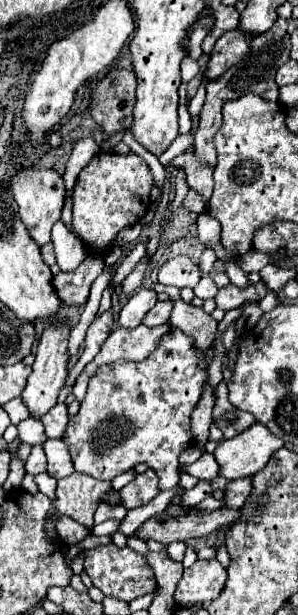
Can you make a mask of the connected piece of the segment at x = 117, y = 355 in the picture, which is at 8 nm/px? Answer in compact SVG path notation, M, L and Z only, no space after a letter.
M168 323L158 325L158 327L138 325L138 329L124 329L124 327L114 329L108 335L106 343L102 345L100 353L92 359L92 363L86 365L86 369L76 379L76 385L74 385L74 391L72 391L76 401L84 399L88 381L96 373L98 367L114 363L114 361L142 361L144 357L148 357L158 347L158 341L168 331L170 331Z

